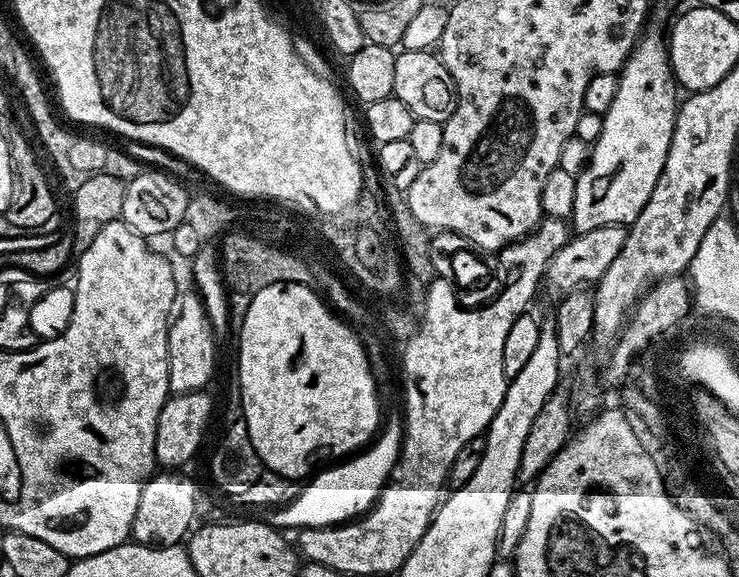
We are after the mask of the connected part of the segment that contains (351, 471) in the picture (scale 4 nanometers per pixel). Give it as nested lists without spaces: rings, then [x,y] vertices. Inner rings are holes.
[[[396,419],[387,424],[388,421],[383,425],[379,435],[371,441],[370,446],[335,466],[328,466],[320,470],[325,470],[325,472],[317,471],[307,481],[309,484],[301,492],[299,489],[283,506],[273,507],[269,511],[272,513],[266,516],[267,523],[277,530],[327,528],[339,526],[367,513],[368,509],[376,503],[381,488],[389,479],[392,469],[395,468],[402,447],[401,421]]]

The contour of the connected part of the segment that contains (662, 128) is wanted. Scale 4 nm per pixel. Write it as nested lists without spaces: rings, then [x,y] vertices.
[[[645,31],[632,47],[627,62],[618,73],[614,102],[610,102],[610,110],[606,110],[599,121],[600,133],[596,136],[592,157],[576,180],[570,224],[577,233],[611,224],[628,226],[638,218],[638,214],[642,214],[642,206],[646,206],[650,194],[654,194],[654,186],[662,174],[662,166],[666,166],[666,154],[670,150],[670,138],[674,134],[678,107],[676,92],[678,93],[678,85],[672,74],[672,61],[668,58],[665,33],[663,36],[660,32]]]

